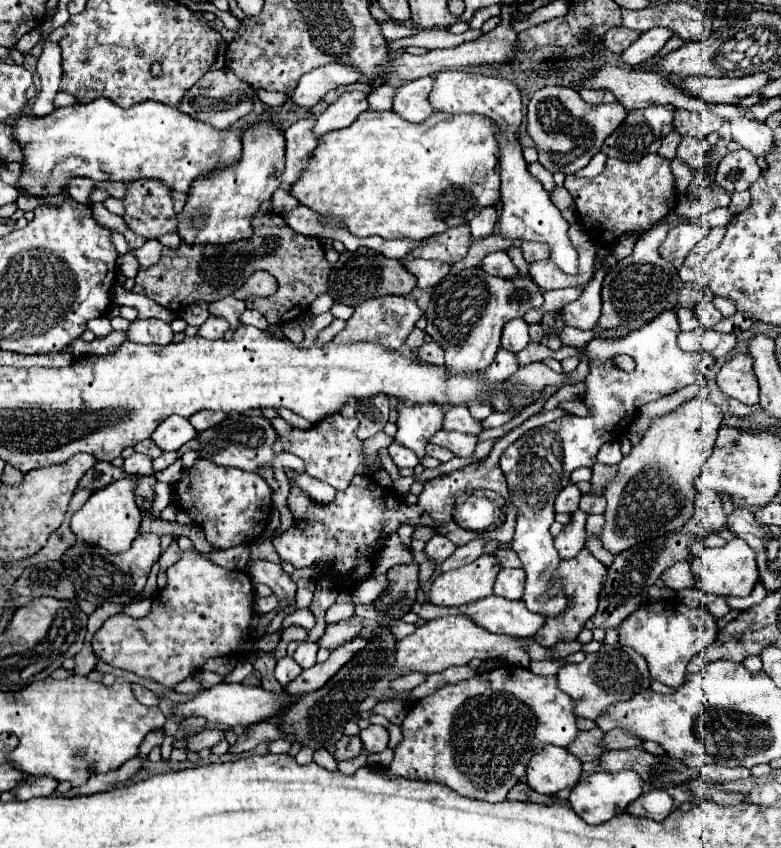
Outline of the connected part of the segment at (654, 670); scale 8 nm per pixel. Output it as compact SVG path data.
M655 600L641 606L635 614L629 614L619 626L619 644L631 646L639 652L647 664L653 680L659 680L667 686L679 688L685 682L687 662L715 642L717 620L709 616L705 608L691 608L677 600Z

